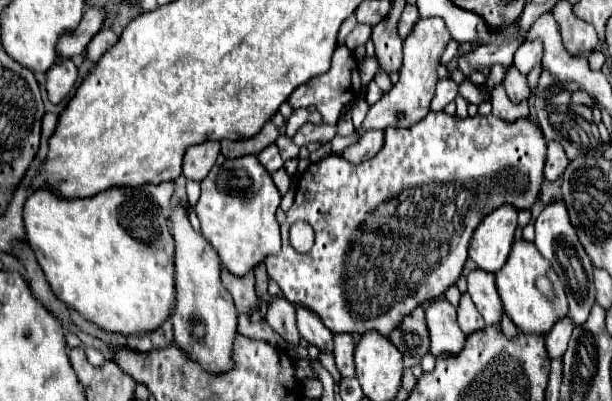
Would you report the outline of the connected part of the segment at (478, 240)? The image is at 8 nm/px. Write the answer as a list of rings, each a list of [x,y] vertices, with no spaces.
[[[503,204],[487,214],[475,228],[469,258],[485,272],[497,272],[509,258],[513,234],[517,228],[517,208]]]

